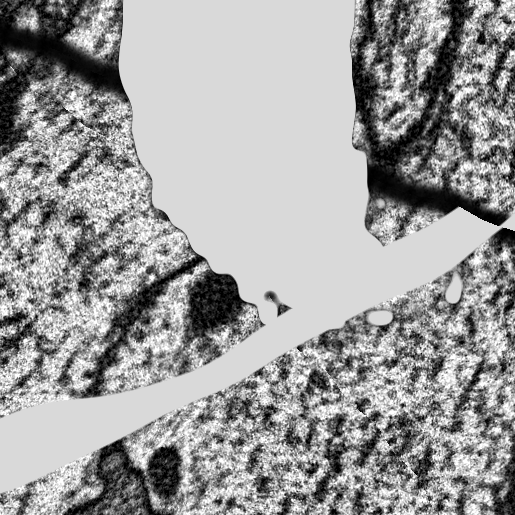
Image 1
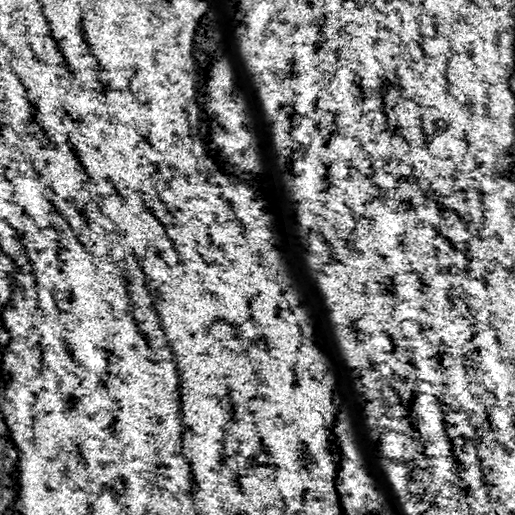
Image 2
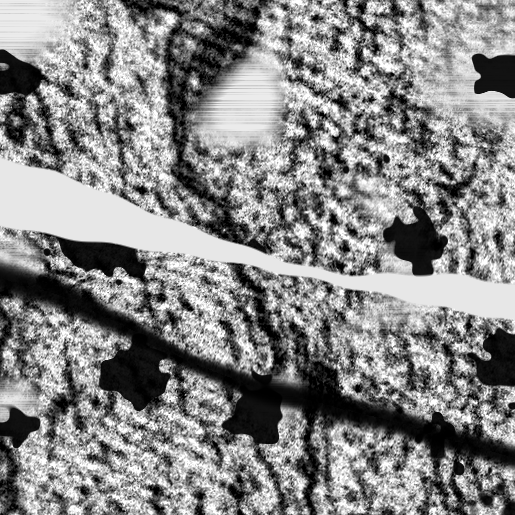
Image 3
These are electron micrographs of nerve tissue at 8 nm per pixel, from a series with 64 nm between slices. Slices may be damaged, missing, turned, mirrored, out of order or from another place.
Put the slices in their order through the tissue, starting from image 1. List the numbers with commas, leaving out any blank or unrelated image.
1, 2, 3

